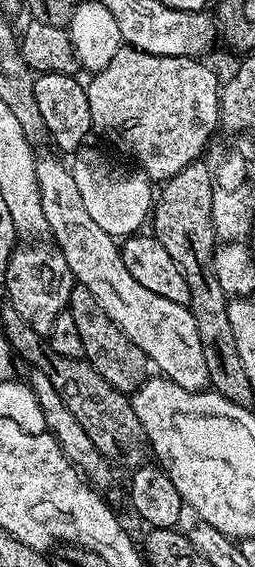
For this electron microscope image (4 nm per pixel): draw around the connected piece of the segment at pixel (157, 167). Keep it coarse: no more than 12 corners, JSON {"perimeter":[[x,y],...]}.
{"perimeter":[[122,45],[86,83],[91,129],[152,183],[200,161],[221,78]]}

